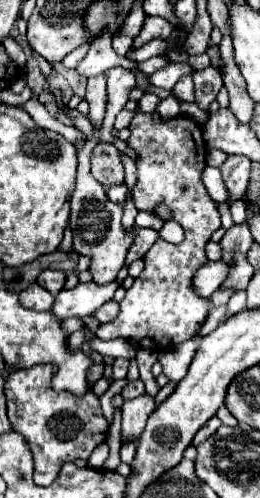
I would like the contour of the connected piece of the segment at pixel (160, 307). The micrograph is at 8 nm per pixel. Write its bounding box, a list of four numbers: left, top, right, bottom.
[96,114,220,344]

